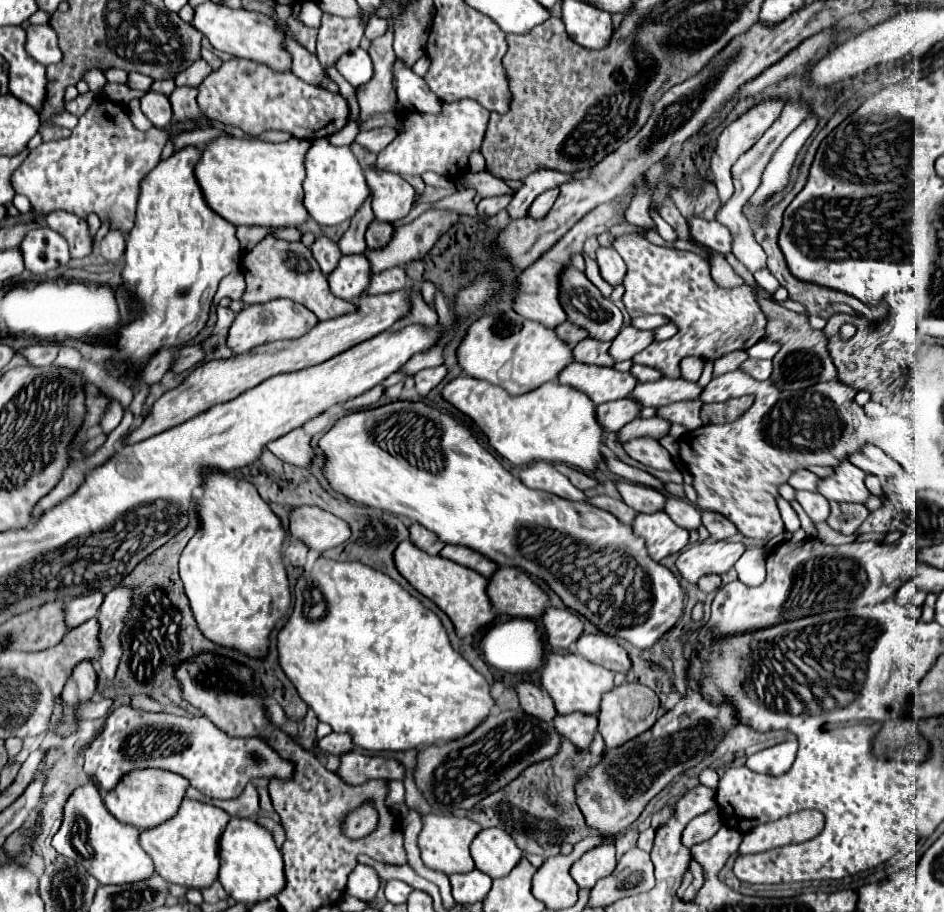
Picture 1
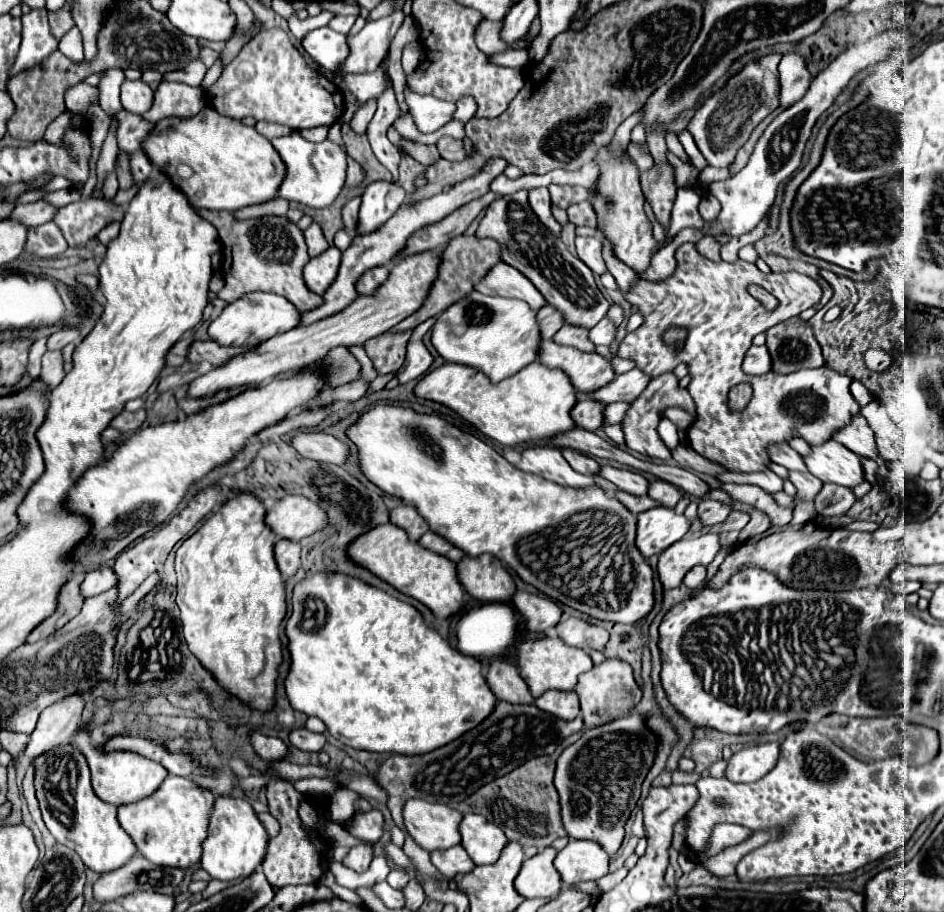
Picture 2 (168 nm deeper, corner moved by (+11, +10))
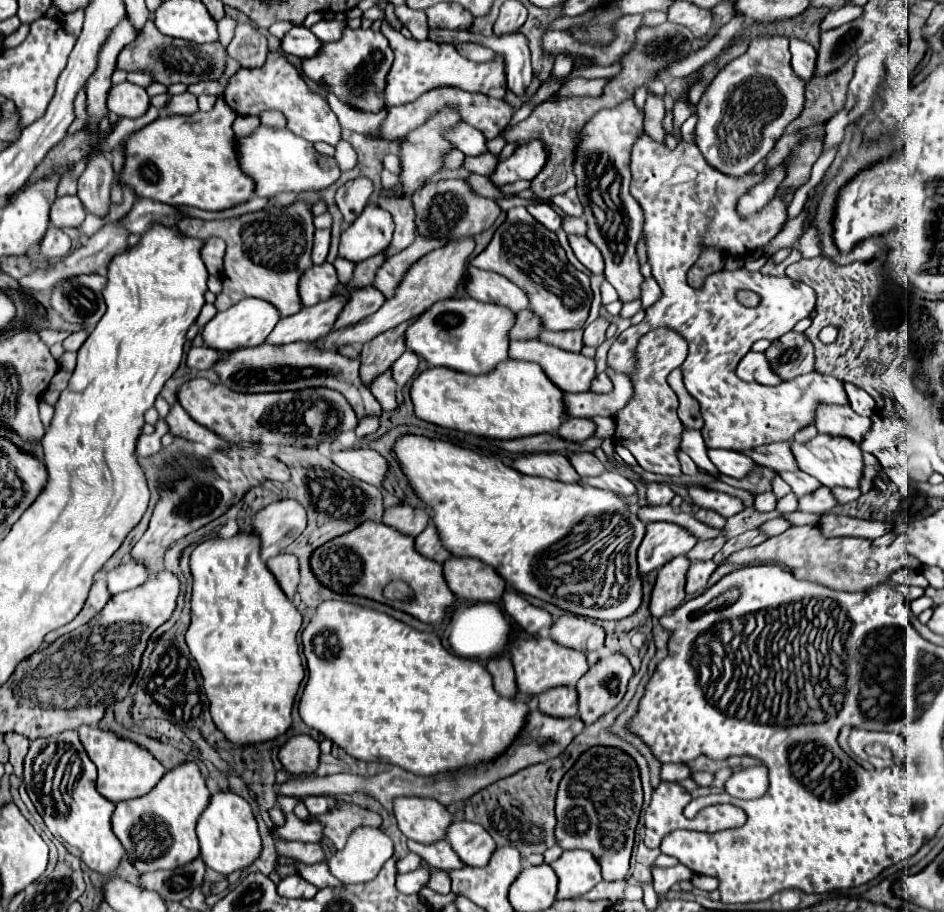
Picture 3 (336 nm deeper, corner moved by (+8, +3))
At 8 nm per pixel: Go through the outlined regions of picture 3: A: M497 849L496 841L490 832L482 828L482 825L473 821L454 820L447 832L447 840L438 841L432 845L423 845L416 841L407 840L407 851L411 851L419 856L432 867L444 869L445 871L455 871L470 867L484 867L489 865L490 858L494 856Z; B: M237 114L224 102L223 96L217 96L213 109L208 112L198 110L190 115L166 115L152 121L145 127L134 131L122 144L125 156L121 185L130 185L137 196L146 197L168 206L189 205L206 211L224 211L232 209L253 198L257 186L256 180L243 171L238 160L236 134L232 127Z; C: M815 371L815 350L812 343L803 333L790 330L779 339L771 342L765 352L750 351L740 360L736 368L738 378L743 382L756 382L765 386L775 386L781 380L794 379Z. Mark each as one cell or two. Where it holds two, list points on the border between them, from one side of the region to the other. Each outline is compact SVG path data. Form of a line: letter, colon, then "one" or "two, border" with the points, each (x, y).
A: two, border (447, 839), (453, 851), (466, 866)
B: one
C: two, border (765, 352), (767, 363), (781, 379)

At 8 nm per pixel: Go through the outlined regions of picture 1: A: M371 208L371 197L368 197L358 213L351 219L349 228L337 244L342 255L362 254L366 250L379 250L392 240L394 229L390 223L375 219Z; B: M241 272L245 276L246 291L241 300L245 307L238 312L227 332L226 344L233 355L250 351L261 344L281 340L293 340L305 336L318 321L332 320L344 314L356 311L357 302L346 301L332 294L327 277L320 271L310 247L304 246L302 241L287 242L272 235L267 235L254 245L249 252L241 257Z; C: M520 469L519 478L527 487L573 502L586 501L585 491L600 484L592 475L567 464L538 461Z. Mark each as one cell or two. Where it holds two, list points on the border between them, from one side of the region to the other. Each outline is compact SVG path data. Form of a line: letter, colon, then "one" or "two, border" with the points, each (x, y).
A: two, border (374, 218), (364, 232), (364, 239), (368, 249)
B: two, border (246, 305), (268, 301), (277, 297), (287, 297), (303, 304), (319, 320)
C: two, border (553, 463), (574, 485), (584, 491)

